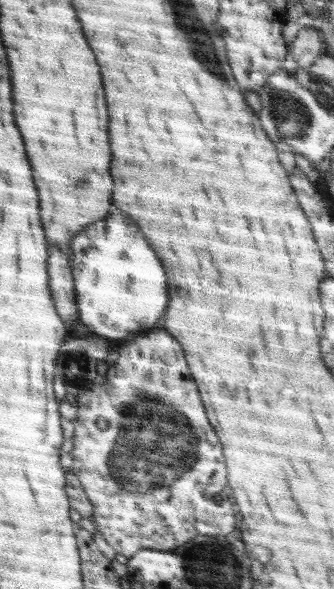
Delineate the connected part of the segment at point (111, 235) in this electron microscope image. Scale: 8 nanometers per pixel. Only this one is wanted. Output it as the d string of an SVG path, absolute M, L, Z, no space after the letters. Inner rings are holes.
M114 211L110 217L105 218L102 222L97 222L92 225L92 227L88 227L88 229L83 230L79 235L76 235L76 238L72 239L70 243L69 256L72 275L74 275L75 280L76 307L79 308L79 318L92 333L96 333L98 336L108 341L114 341L114 339L124 339L126 341L126 337L134 337L136 333L144 333L154 329L154 321L164 315L168 303L166 273L164 273L164 267L162 267L160 259L156 257L154 249L148 245L148 240L144 237L144 233L142 233L138 225L128 217L128 213L124 213L124 211Z

